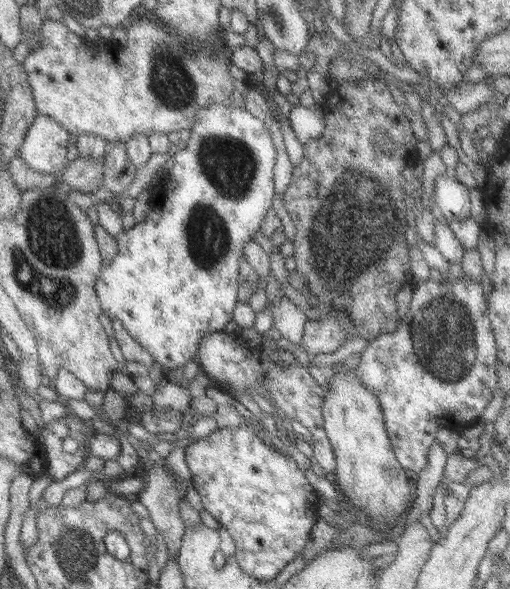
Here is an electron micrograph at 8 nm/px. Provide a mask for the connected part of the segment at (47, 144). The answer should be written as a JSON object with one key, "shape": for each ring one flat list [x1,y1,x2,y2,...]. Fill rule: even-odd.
{"shape":[[38,113,19,145,21,161,33,171,55,175,68,163,66,147,70,136,49,116]]}

